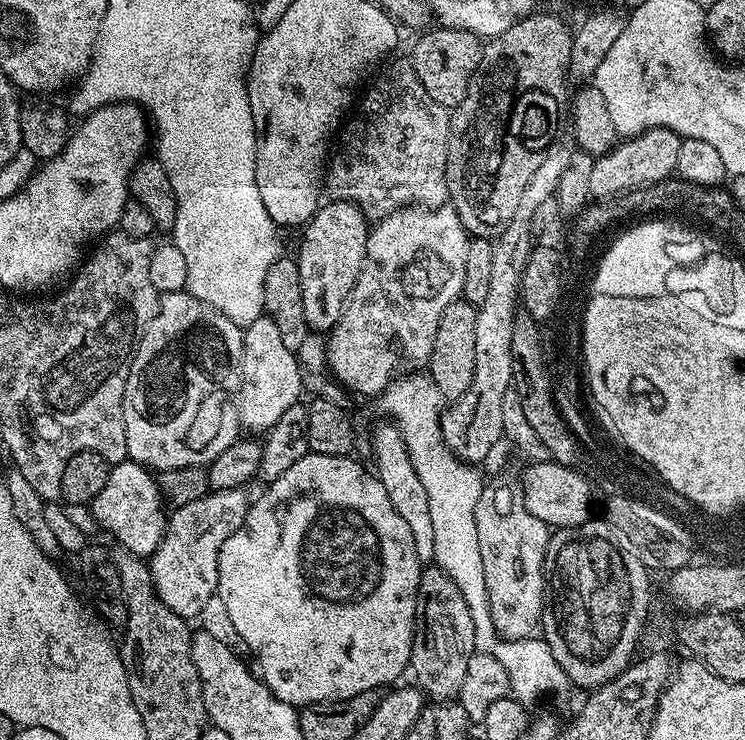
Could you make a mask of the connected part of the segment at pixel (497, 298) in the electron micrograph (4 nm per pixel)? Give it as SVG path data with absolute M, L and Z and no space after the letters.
M553 142L548 147L542 166L534 170L530 186L526 186L522 193L522 202L518 202L514 218L495 241L490 290L486 294L486 302L477 307L474 322L474 382L470 382L470 390L466 390L462 398L451 401L440 415L440 429L446 446L456 455L457 460L473 466L479 465L479 460L486 459L504 436L502 397L506 395L506 390L512 387L514 362L510 354L510 337L520 304L520 283L534 247L532 218L540 211L540 205L549 203L557 195L562 174L570 166L574 153L573 145L568 144Z

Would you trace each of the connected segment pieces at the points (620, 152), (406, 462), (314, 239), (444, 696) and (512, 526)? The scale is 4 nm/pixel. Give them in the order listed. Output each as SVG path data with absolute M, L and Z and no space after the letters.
M651 128L649 132L621 139L607 154L595 157L591 171L592 196L596 200L611 200L613 196L623 196L634 188L669 179L678 166L681 139L677 132L665 128Z
M387 427L377 434L376 441L372 444L372 452L376 455L374 472L380 477L382 486L386 486L390 506L394 506L394 510L398 510L398 518L402 518L406 526L410 526L410 535L414 537L414 550L421 565L428 566L434 561L434 525L430 518L430 498L426 498L426 489L418 478L418 470L414 470L410 462L410 454L399 428Z
M335 198L329 201L329 204L321 203L312 219L303 225L300 253L294 256L298 278L302 278L302 310L306 310L306 322L313 333L321 334L331 332L338 318L342 318L342 310L364 265L370 231L370 221L357 204Z
M435 566L425 567L418 582L416 621L408 659L410 672L416 675L415 687L433 701L455 701L460 695L462 678L466 674L466 662L470 662L475 651L474 621L470 618L470 606L466 606L458 586L450 582L450 574Z
M504 472L501 476L496 476L493 480L489 479L482 490L482 498L478 498L478 510L474 510L474 522L478 525L478 547L482 554L482 570L486 573L486 594L490 598L490 618L494 622L496 632L504 636L507 640L526 640L533 635L532 631L540 628L540 616L544 613L544 559L548 549L548 537L550 529L548 525L542 523L530 510L526 510L524 501L524 485L519 475L511 476L510 473Z

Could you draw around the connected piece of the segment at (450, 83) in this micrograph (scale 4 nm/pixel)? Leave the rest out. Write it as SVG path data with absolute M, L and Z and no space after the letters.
M435 27L434 32L428 32L416 40L410 59L414 74L418 74L418 82L426 86L426 94L434 98L444 108L456 108L462 98L466 98L466 90L470 86L470 78L476 67L480 65L482 55L482 40L472 32L462 29Z

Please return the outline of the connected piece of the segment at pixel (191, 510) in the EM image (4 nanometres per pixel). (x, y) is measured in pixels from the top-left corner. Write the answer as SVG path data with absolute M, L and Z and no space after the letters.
M260 482L234 486L230 490L213 489L207 494L173 509L167 517L163 540L150 558L154 590L174 614L193 618L208 603L213 603L218 586L218 558L222 543L244 525L246 514L262 498L265 485Z

